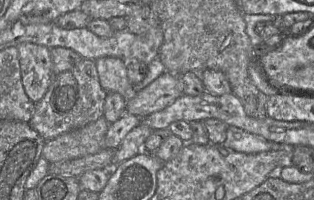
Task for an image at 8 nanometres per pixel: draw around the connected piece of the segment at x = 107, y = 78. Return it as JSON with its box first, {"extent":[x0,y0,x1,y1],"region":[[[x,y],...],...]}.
{"extent":[95,57,134,98],"region":[[[102,57],[95,60],[101,86],[107,92],[116,92],[128,98],[134,92],[124,61],[116,57]]]}

